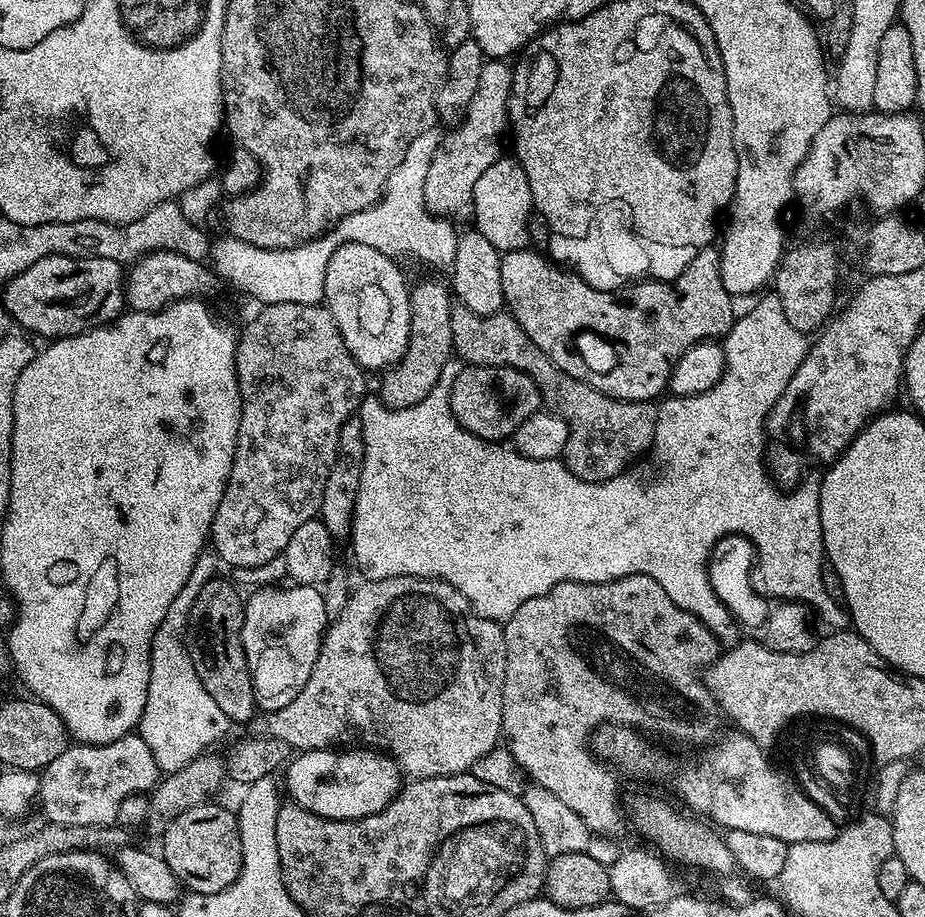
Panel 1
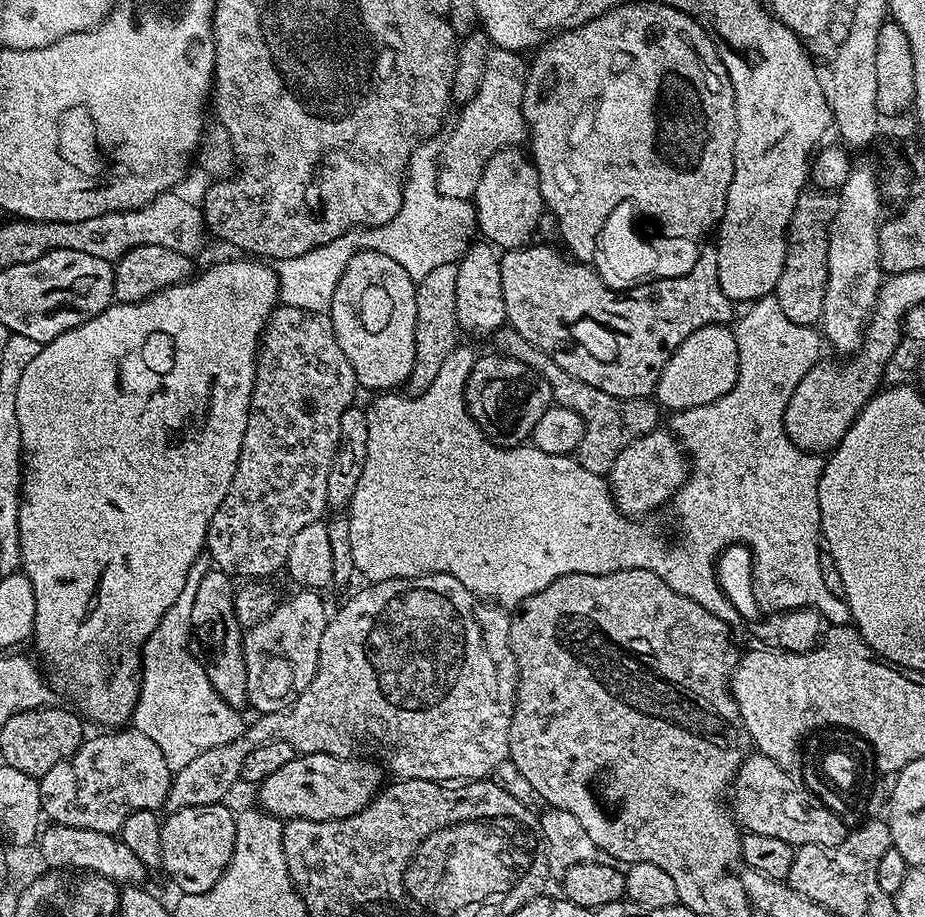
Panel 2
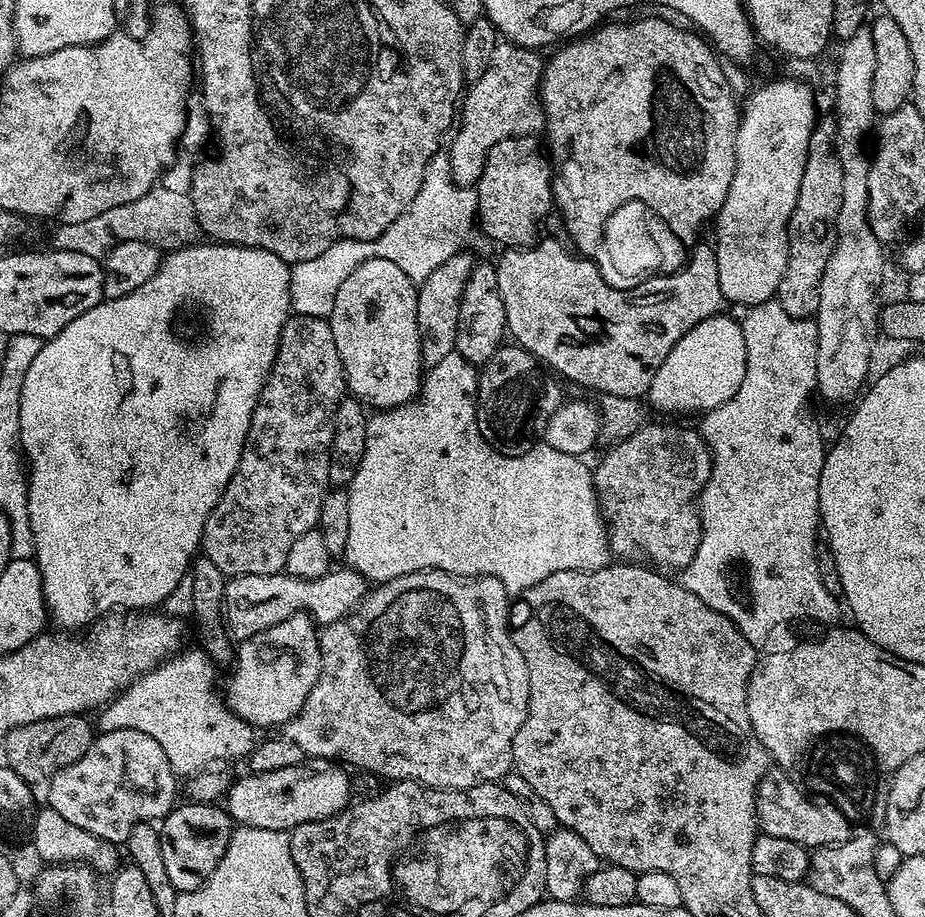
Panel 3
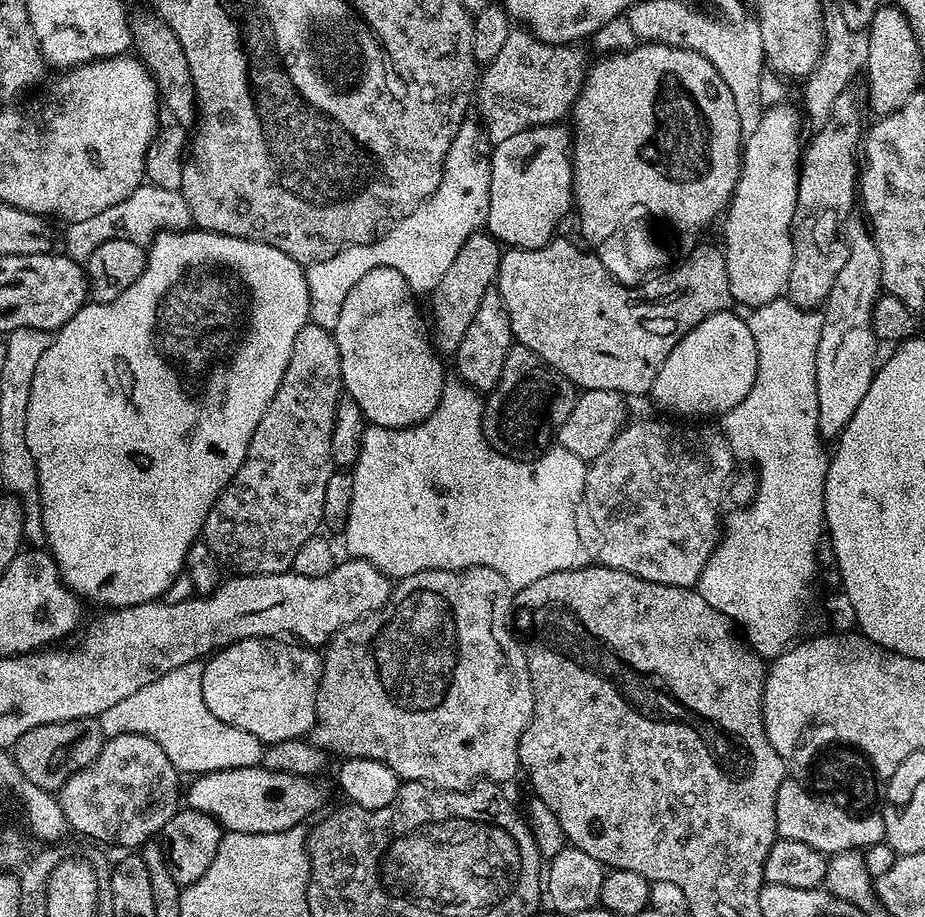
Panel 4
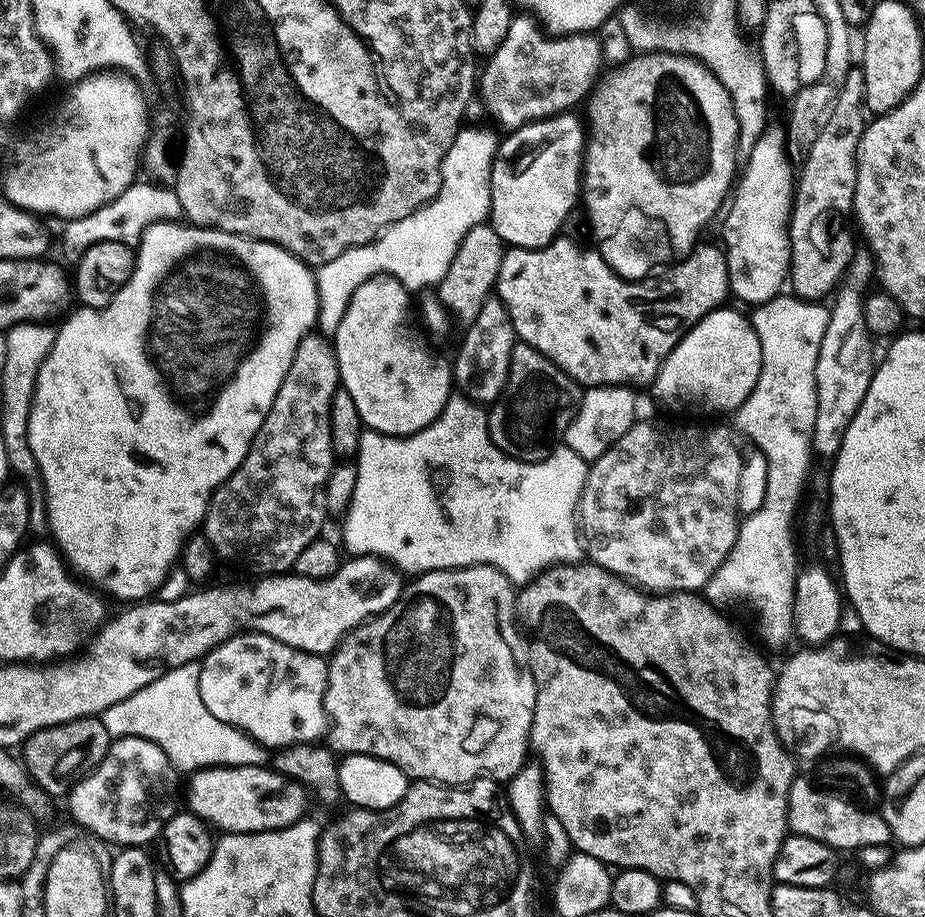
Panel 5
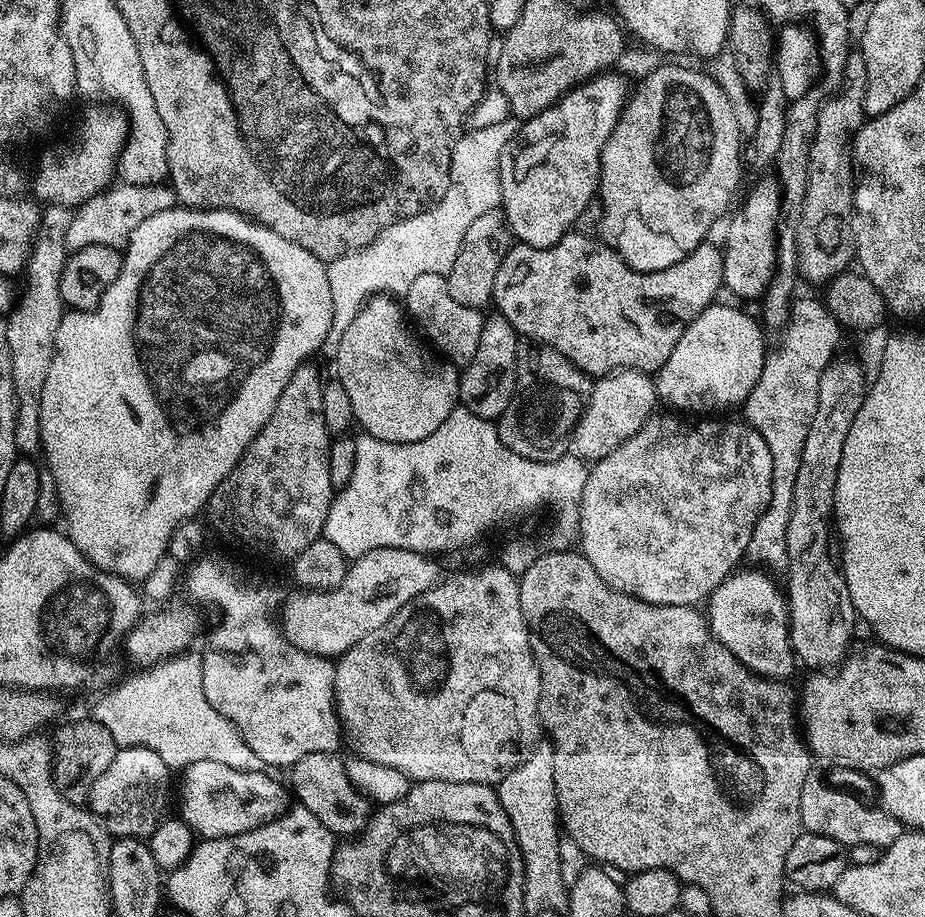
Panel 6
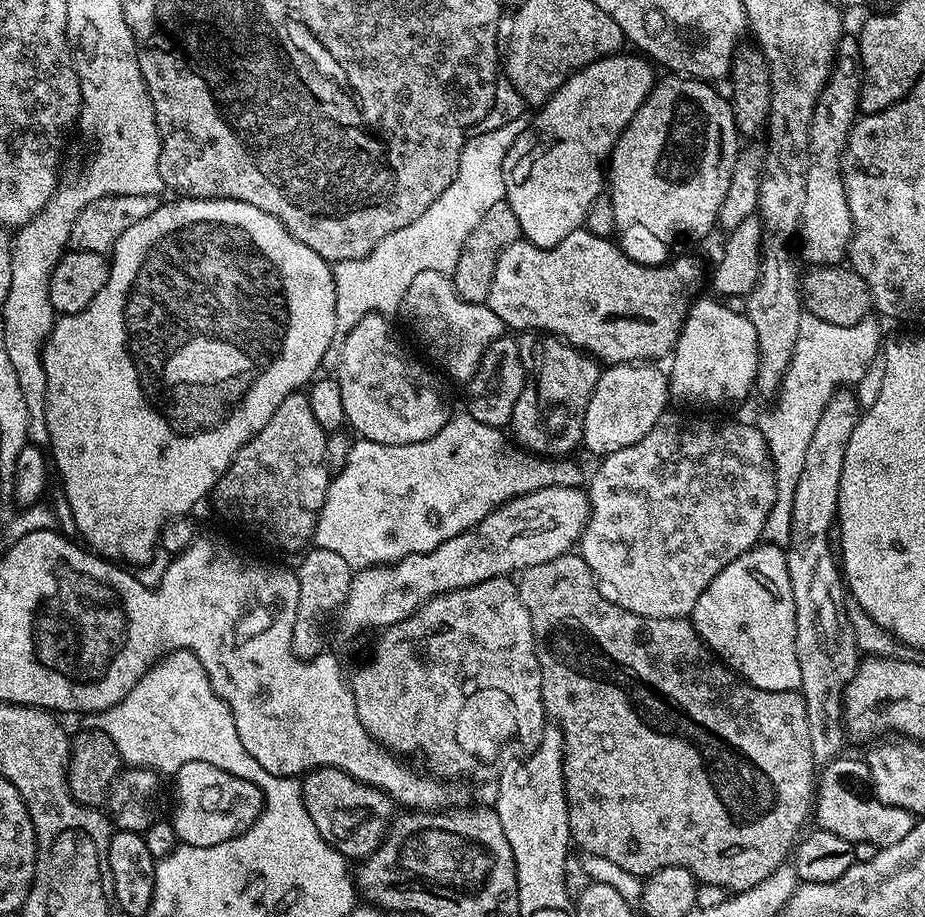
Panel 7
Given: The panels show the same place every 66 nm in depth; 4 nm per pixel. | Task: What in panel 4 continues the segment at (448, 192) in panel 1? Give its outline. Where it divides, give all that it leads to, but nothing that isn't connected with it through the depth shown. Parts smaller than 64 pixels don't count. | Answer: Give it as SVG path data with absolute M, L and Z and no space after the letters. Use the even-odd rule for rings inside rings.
M527 30L510 32L498 56L486 64L474 92L475 107L480 107L489 120L493 141L540 124L555 124L569 115L586 75L584 56L576 48L572 44L547 44Z

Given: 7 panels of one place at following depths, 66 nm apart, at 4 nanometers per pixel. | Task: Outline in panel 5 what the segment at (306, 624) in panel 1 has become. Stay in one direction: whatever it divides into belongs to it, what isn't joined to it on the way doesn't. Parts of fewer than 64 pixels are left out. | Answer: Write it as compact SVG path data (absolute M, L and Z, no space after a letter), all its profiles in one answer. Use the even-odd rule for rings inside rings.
M261 632L233 634L208 653L200 664L200 683L206 710L218 722L234 726L265 749L315 744L325 739L330 727L324 708L328 660L286 646Z

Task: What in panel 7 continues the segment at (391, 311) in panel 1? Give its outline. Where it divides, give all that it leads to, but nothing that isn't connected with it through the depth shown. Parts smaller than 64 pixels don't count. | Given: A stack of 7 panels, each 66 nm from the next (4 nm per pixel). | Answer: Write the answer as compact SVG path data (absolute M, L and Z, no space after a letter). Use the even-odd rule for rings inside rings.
M380 314L362 318L362 322L358 322L358 326L354 326L354 330L350 330L350 334L344 337L344 343L339 345L338 379L342 390L344 419L347 427L357 437L373 440L376 444L420 444L423 440L429 440L431 436L438 434L442 426L446 426L454 408L448 405L448 400L440 389L441 377L423 359L415 360L400 345L399 338L392 333L391 326L384 320L387 319Z

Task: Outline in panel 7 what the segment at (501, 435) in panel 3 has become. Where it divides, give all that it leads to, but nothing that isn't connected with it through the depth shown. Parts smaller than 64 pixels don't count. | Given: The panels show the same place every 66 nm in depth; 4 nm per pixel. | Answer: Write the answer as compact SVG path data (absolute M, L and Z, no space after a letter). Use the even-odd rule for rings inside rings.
M521 331L516 345L524 367L524 385L518 402L514 402L511 439L536 458L567 457L564 455L579 449L584 439L586 406L590 406L594 386L598 386L601 365L587 352L546 332Z

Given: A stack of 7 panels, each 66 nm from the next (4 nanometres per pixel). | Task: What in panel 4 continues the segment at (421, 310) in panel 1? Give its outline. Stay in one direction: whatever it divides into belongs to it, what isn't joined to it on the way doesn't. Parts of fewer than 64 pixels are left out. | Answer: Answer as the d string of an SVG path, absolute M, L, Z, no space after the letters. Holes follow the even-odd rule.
M484 230L473 232L470 238L466 238L462 250L458 250L454 262L450 262L446 274L442 274L438 286L432 289L430 293L432 324L436 327L434 344L441 353L454 354L458 350L458 346L474 318L478 302L482 300L482 294L493 285L496 279L496 273L500 270L501 255L501 245L492 235Z

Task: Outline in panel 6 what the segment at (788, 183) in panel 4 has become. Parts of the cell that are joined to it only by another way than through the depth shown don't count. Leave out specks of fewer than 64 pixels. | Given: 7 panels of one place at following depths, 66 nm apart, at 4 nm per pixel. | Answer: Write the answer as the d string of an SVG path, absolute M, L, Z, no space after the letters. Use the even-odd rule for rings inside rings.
M760 178L748 192L744 205L731 213L728 241L722 244L724 254L724 283L736 296L763 297L764 291L776 273L776 229L779 227L782 205L780 186L775 179Z

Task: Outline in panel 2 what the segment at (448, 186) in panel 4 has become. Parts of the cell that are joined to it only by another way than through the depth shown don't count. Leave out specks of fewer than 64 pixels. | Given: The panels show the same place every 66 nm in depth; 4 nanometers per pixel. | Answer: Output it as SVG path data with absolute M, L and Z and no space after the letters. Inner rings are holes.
M432 142L421 144L414 150L408 163L402 206L390 222L381 228L353 228L334 238L334 242L326 242L326 246L318 246L298 258L279 261L275 265L280 287L279 303L294 306L298 310L327 313L332 306L338 278L342 278L342 270L354 254L362 251L396 257L402 270L406 270L406 274L410 274L410 278L417 282L438 266L455 264L477 235L476 205L472 200L442 195L436 185L437 167L437 145Z

